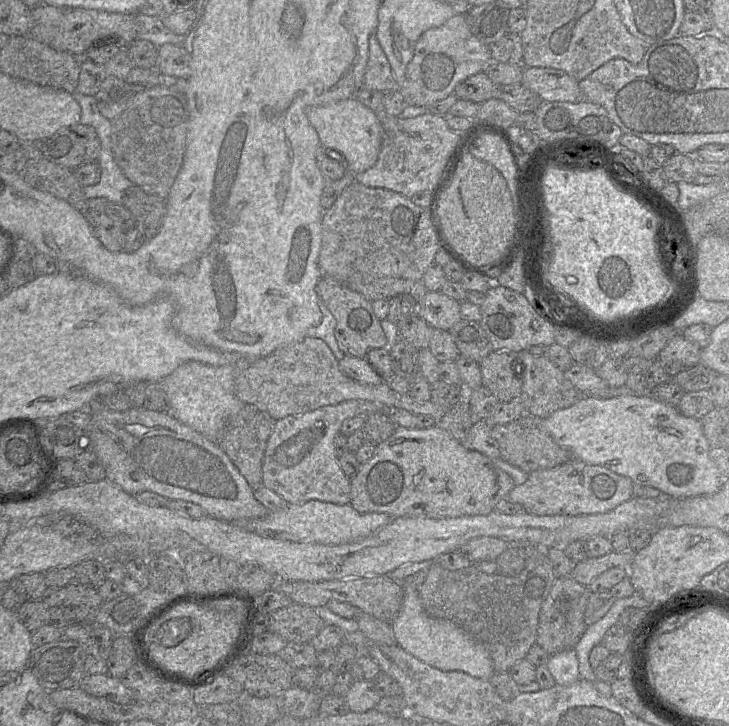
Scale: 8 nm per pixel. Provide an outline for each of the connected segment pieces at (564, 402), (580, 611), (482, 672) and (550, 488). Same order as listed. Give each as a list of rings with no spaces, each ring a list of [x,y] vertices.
[[[528,351],[516,353],[524,362],[524,376],[519,401],[524,414],[544,419],[556,410],[571,406],[583,396],[565,377],[564,371],[554,365],[545,355],[532,355]]]
[[[571,576],[557,577],[540,609],[536,644],[549,655],[574,649],[587,629],[584,613],[590,594],[587,586],[578,583]]]
[[[403,589],[401,609],[391,622],[397,645],[434,668],[442,671],[460,671],[489,680],[495,673],[495,668],[487,649],[453,621],[428,615],[419,598],[419,589]]]
[[[571,458],[556,467],[529,473],[523,484],[513,487],[507,499],[520,504],[524,512],[537,516],[600,514],[633,498],[634,485],[629,477],[617,474],[605,466]]]

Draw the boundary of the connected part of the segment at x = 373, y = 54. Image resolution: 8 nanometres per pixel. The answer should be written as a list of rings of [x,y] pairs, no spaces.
[[[375,33],[369,37],[368,60],[362,88],[381,92],[397,90],[391,66]]]

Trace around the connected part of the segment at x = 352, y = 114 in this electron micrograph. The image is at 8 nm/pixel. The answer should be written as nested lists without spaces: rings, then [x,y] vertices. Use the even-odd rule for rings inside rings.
[[[355,96],[327,105],[307,107],[306,116],[316,130],[322,148],[341,153],[341,164],[348,172],[357,175],[376,163],[383,141],[382,123],[380,118]]]

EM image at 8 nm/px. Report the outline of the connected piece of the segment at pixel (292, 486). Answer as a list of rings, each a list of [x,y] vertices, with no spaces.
[[[348,400],[276,420],[264,453],[262,485],[277,493],[288,504],[310,500],[349,504],[350,478],[338,463],[335,438],[343,422],[373,412],[388,412],[388,408],[369,401]]]

